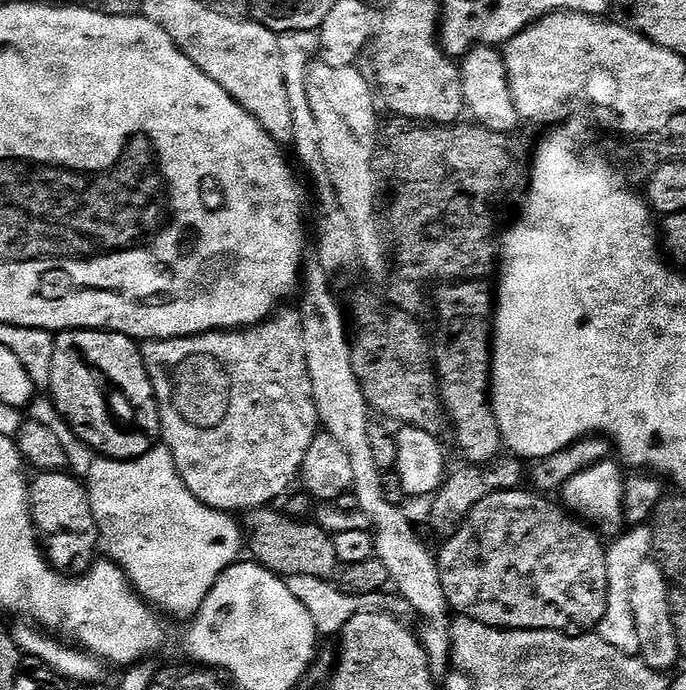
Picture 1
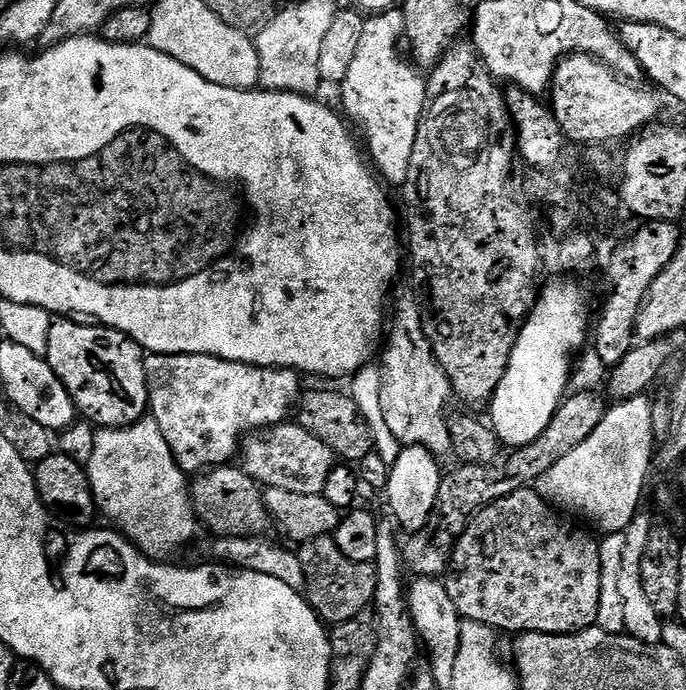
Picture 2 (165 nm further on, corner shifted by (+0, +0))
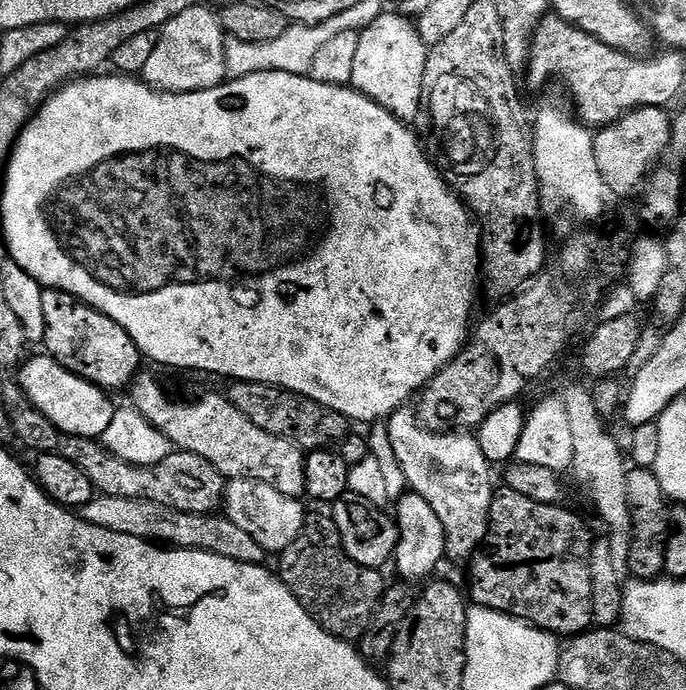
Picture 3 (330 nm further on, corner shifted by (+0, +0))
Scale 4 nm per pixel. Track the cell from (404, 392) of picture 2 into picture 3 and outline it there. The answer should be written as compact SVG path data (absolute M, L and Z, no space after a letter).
M400 407L387 417L390 446L394 446L394 454L402 466L402 474L406 474L409 489L426 498L430 510L438 514L438 522L444 527L447 559L467 561L488 533L488 515L494 495L493 469L475 435L464 430L429 432L418 423L417 413L409 408Z

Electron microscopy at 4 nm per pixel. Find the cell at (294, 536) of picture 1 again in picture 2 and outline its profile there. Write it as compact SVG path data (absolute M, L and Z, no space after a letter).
M217 466L209 468L197 475L191 481L192 508L196 511L197 521L204 524L213 533L213 537L222 536L264 536L267 528L270 528L270 517L267 506L264 504L264 492L261 485L250 478L239 466Z

